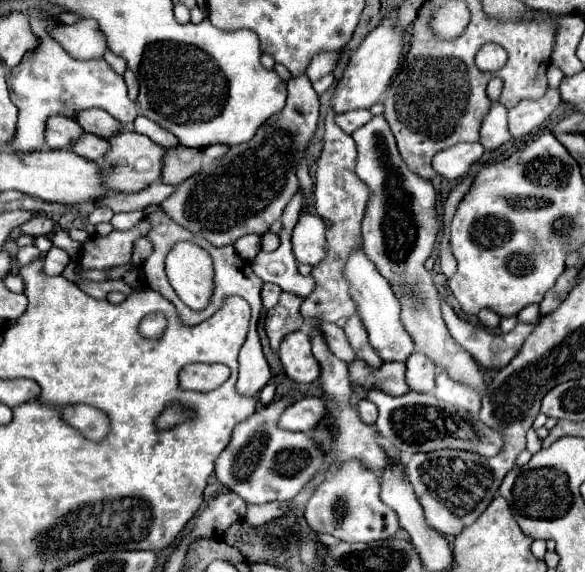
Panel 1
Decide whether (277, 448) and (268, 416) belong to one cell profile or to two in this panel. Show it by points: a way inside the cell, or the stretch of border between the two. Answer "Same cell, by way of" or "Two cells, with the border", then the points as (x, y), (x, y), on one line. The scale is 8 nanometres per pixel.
Same cell, by way of (275, 432)

